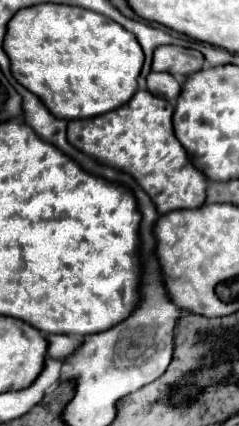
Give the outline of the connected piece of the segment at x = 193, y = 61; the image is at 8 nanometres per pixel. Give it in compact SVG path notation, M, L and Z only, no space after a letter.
M160 46L154 52L152 70L170 74L194 74L204 66L204 56L198 50L182 46Z

